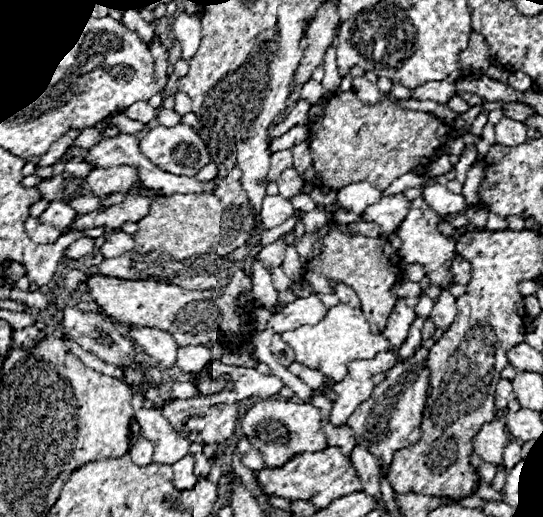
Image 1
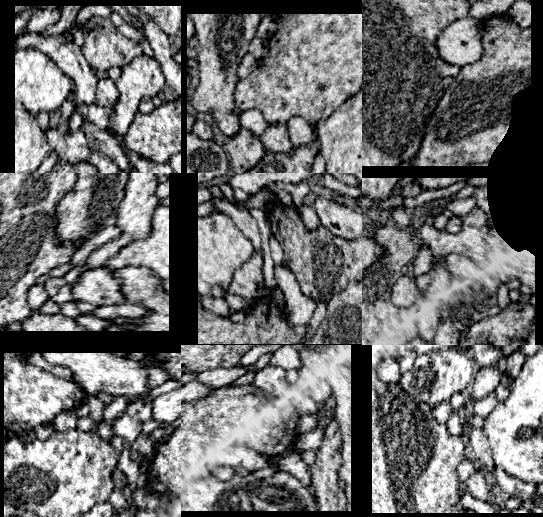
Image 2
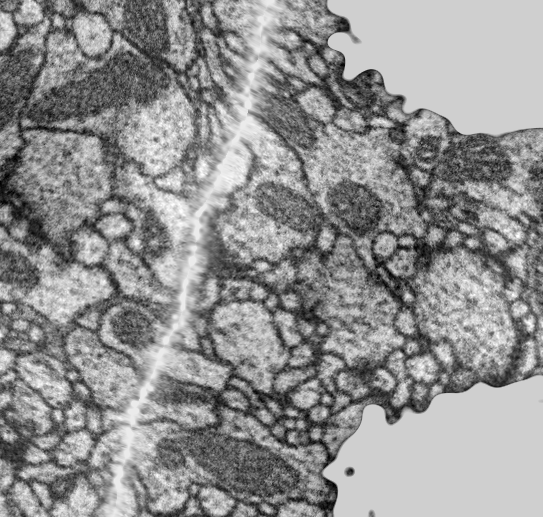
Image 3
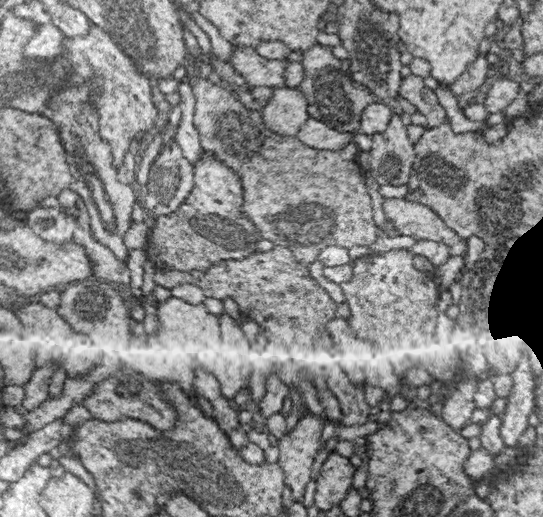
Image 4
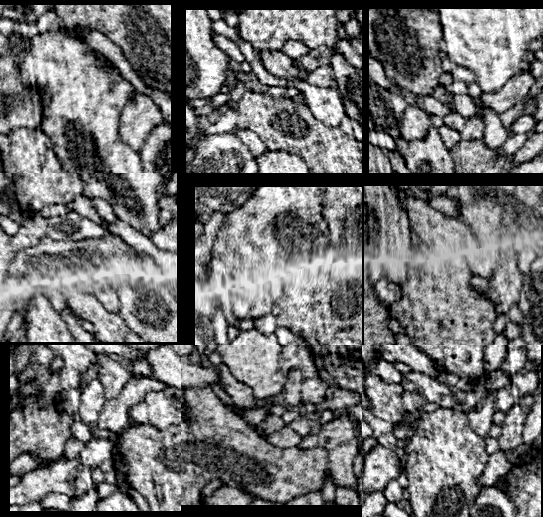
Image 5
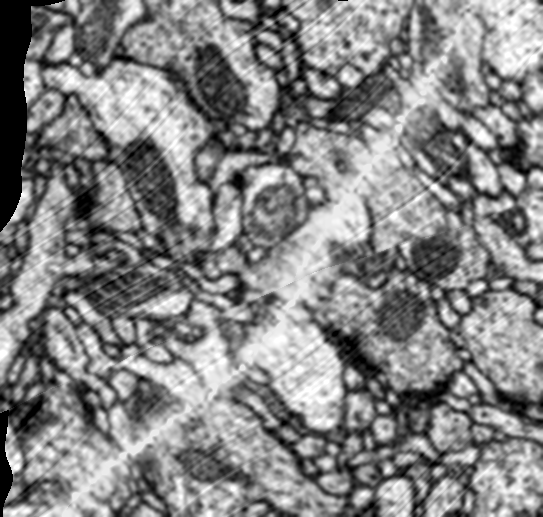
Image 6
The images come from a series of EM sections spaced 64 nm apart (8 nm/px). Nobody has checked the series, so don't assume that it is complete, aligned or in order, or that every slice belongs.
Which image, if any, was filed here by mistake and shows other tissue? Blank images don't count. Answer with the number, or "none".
none

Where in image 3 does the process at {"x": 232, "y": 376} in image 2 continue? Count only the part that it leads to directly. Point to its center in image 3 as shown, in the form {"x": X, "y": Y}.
{"x": 405, "y": 322}

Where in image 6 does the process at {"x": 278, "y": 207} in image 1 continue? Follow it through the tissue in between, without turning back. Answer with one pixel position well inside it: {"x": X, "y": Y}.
{"x": 458, "y": 301}

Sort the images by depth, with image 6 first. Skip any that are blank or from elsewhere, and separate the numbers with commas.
6, 5, 4, 3, 2, 1

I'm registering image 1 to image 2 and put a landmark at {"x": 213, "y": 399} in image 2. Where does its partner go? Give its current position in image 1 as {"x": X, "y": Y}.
{"x": 349, "y": 181}

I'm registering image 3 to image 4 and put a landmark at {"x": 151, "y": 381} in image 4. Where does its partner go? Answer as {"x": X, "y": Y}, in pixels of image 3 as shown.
{"x": 179, "y": 383}

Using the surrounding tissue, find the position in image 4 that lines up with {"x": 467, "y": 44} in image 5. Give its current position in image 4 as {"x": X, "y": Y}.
{"x": 426, "y": 33}

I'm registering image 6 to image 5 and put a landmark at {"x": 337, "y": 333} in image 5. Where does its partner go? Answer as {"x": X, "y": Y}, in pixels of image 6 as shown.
{"x": 391, "y": 343}

